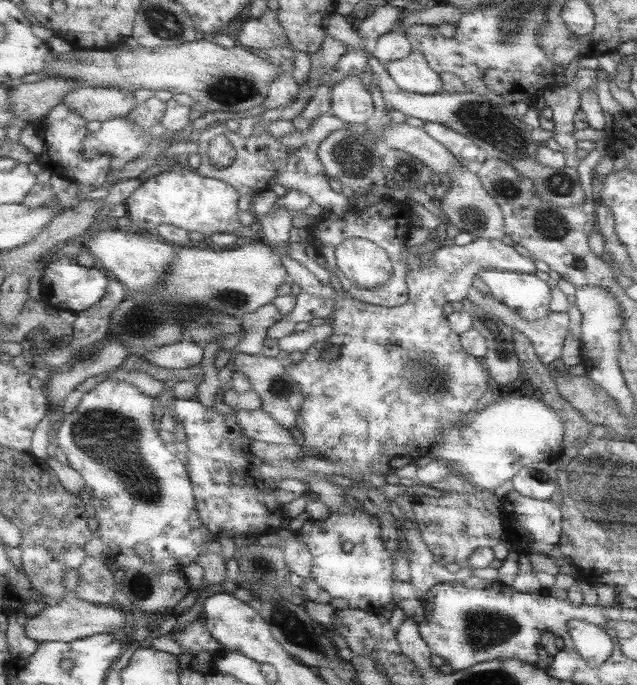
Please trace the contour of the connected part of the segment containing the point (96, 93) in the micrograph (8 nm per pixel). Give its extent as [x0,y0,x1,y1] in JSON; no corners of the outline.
[65,86,139,122]

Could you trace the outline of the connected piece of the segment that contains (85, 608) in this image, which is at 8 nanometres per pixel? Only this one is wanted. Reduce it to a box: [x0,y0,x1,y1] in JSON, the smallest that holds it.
[25,592,127,644]

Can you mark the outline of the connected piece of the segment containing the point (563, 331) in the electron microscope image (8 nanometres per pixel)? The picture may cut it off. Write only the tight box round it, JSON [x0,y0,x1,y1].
[467,288,571,366]

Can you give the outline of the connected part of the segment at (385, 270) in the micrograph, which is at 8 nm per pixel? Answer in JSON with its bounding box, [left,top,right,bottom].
[337,238,393,290]

